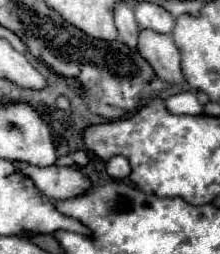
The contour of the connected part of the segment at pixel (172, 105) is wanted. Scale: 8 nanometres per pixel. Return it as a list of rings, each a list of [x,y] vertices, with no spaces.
[[[182,91],[168,97],[166,107],[170,113],[178,113],[178,115],[202,115],[202,105],[198,103],[194,91]]]

